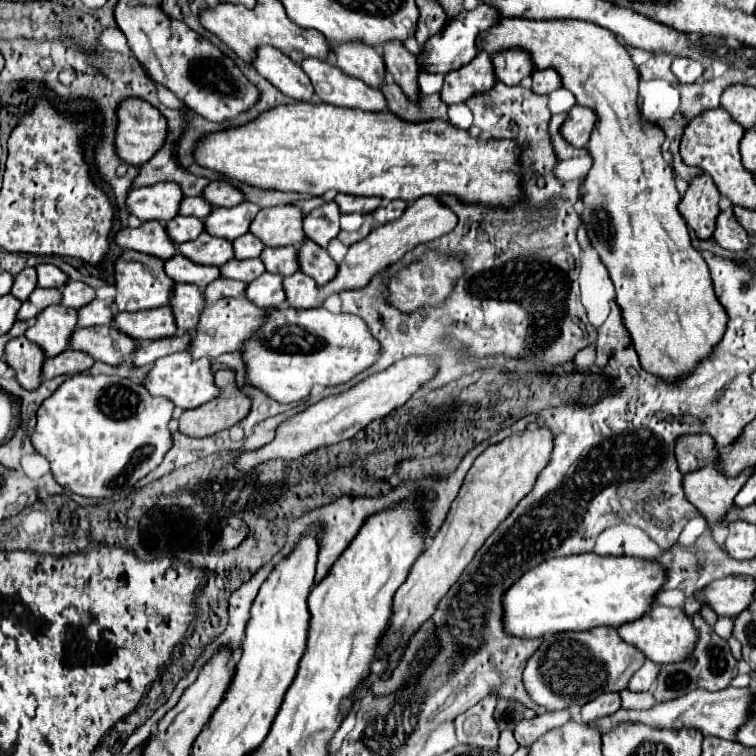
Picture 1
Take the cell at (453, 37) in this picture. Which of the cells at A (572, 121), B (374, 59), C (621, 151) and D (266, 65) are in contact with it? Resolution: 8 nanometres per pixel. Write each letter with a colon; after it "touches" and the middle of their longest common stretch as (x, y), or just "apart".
A: apart
B: apart
C: touches (486, 32)
D: apart

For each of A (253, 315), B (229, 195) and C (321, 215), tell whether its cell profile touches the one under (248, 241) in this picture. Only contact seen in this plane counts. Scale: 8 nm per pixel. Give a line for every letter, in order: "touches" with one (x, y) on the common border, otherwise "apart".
A: apart
B: apart
C: apart

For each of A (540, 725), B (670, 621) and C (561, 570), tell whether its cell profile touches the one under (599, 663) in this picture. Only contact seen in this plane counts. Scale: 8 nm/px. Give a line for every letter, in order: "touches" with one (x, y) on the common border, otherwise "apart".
A: touches (556, 710)
B: touches (631, 644)
C: touches (580, 630)

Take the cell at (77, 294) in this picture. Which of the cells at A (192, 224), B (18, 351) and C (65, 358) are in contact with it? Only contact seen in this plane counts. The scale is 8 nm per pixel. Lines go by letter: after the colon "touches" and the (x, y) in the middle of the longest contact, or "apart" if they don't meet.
A: apart
B: apart
C: apart

